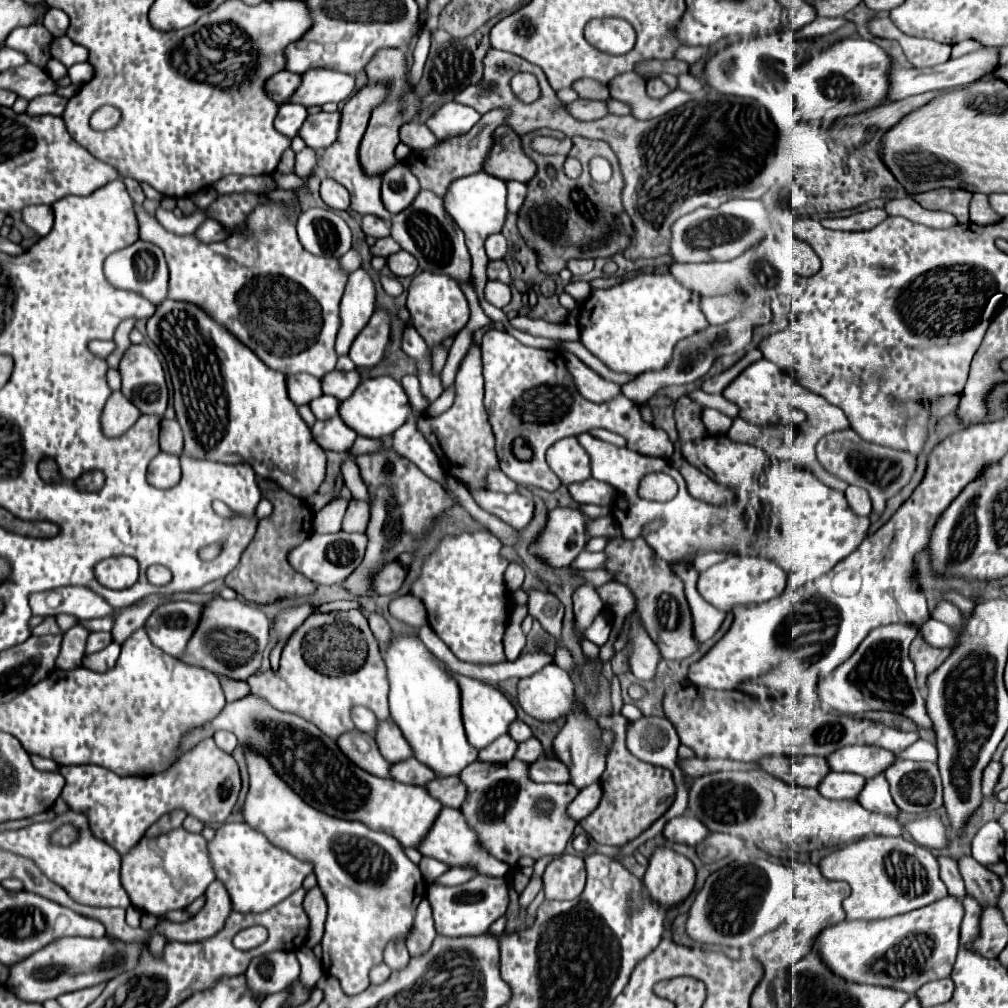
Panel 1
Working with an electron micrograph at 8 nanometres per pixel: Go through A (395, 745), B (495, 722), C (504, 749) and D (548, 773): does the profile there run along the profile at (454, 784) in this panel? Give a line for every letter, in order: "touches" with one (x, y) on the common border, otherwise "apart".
A: apart
B: apart
C: apart
D: apart

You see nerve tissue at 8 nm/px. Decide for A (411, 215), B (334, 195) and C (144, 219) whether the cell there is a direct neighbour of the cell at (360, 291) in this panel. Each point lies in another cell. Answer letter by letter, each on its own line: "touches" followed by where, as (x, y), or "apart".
A: apart
B: apart
C: touches (339, 315)

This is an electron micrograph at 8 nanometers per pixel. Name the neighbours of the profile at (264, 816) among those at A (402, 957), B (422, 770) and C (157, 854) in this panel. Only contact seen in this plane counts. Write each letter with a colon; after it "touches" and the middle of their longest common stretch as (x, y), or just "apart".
A: touches (387, 944)
B: apart
C: apart

